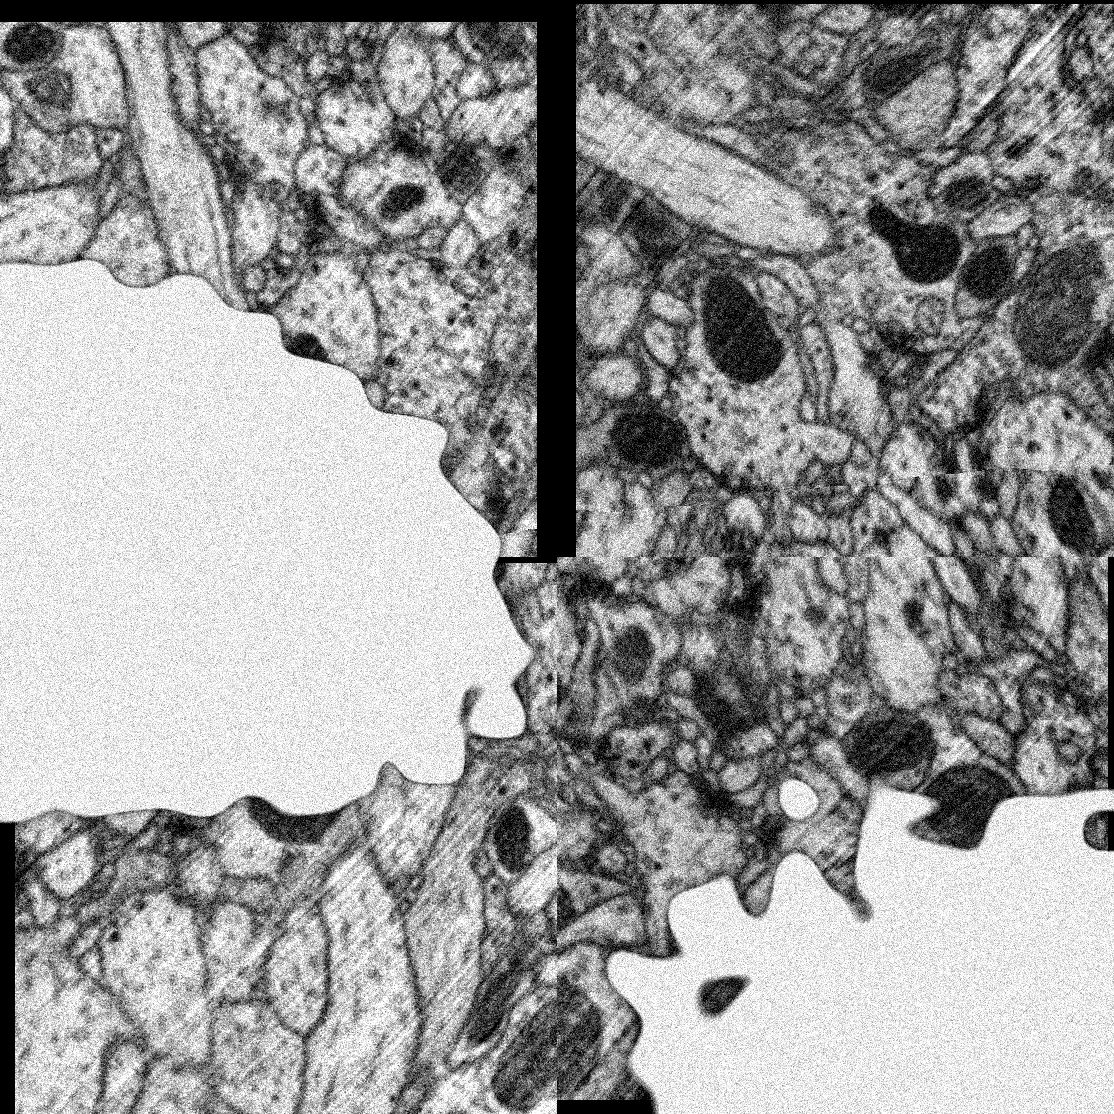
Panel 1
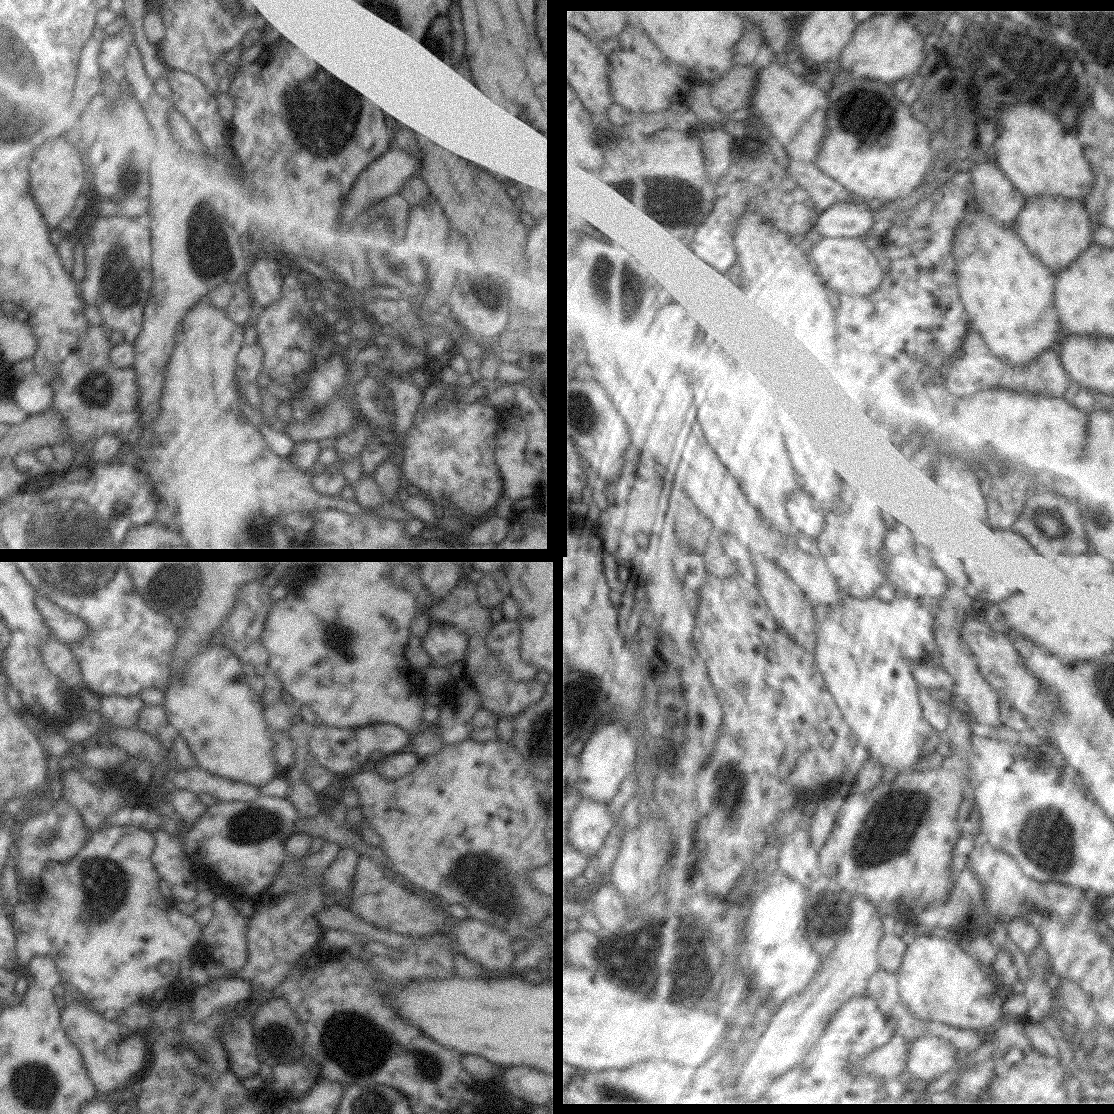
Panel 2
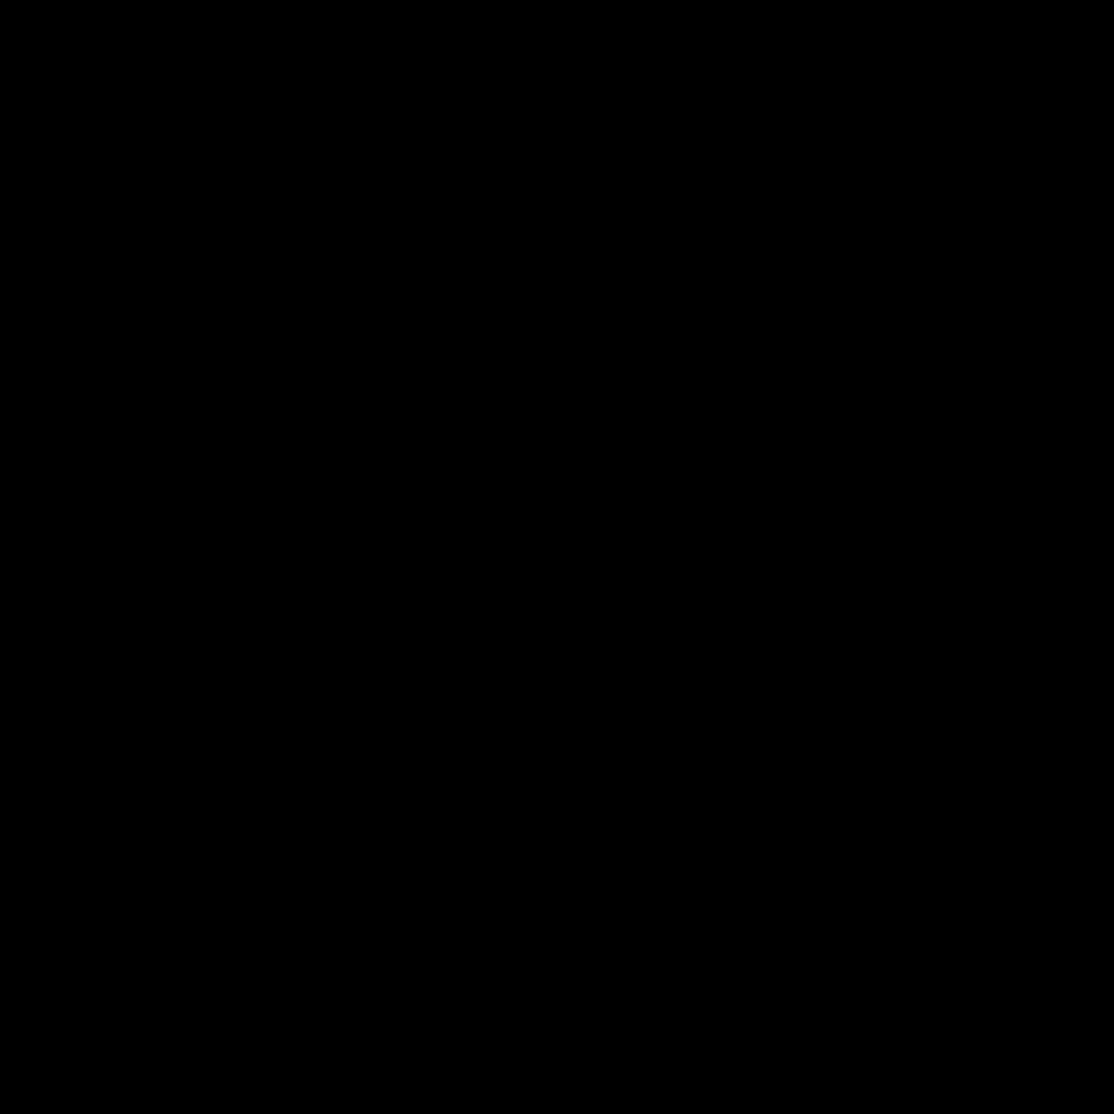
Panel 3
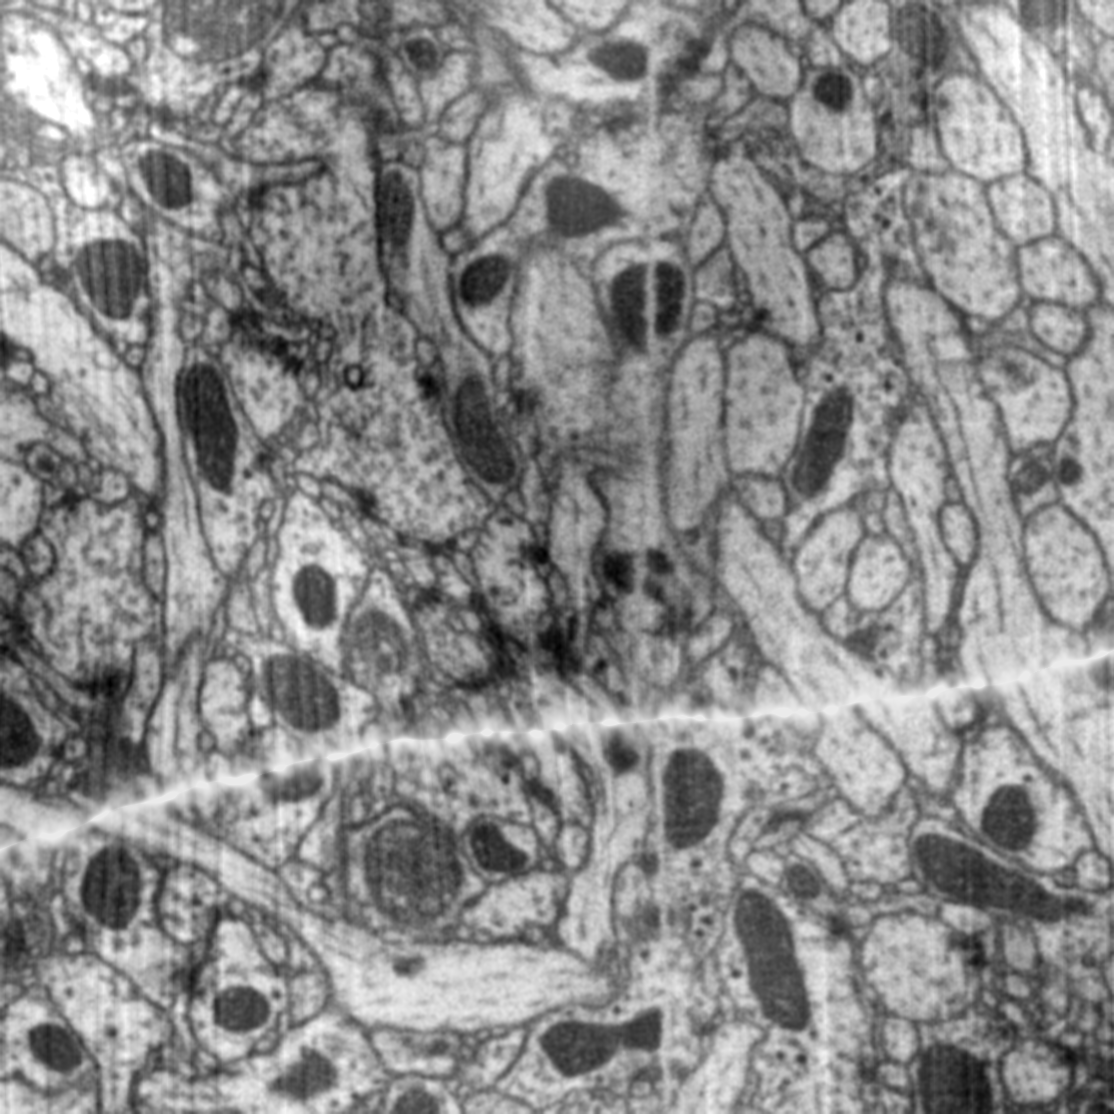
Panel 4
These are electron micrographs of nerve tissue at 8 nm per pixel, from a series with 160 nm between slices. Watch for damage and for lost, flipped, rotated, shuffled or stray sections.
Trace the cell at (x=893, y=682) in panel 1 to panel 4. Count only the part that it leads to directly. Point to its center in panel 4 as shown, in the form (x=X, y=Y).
(x=223, y=700)

